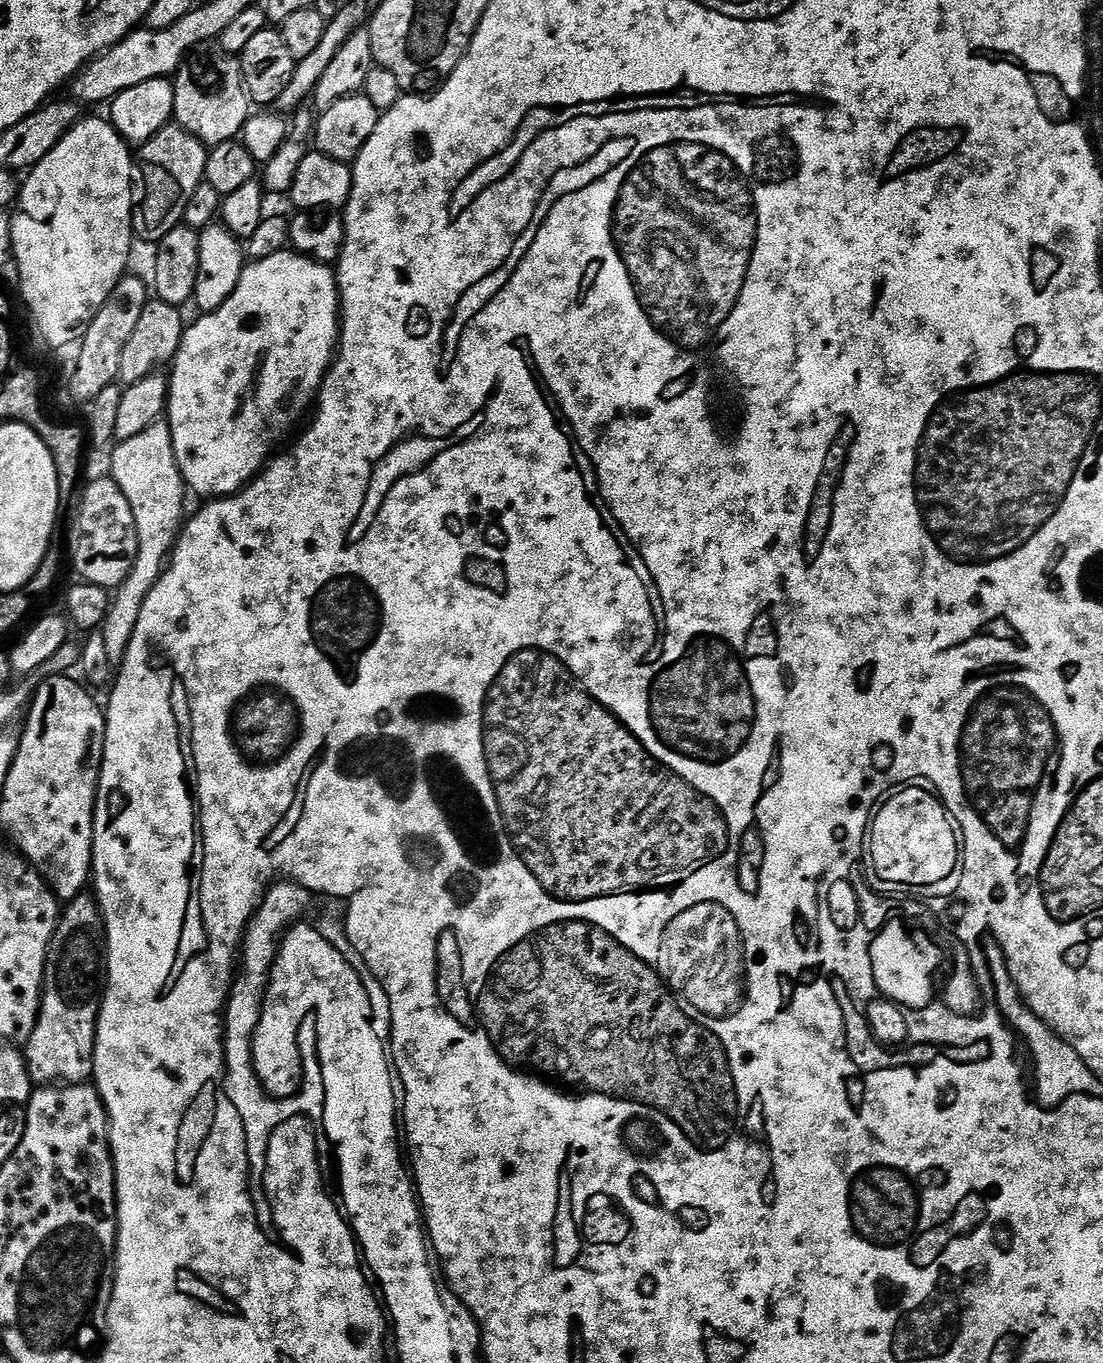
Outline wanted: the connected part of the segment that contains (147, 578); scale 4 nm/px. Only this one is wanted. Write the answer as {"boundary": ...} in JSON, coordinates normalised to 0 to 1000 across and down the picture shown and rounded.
{"boundary":[[[143,310],[136,313],[136,315],[129,315],[129,318],[122,321],[108,324],[101,329],[101,335],[100,351],[111,360],[111,362],[114,362],[114,368],[118,368],[118,374],[121,374],[121,383],[125,389],[125,409],[121,412],[121,418],[118,418],[114,427],[104,432],[98,450],[89,464],[96,473],[96,481],[100,482],[100,486],[102,489],[107,489],[112,485],[118,468],[121,468],[125,450],[129,450],[129,445],[136,433],[140,433],[143,424],[149,420],[156,403],[160,401],[160,395],[168,384],[169,356],[158,336],[158,321],[151,310]]]}

